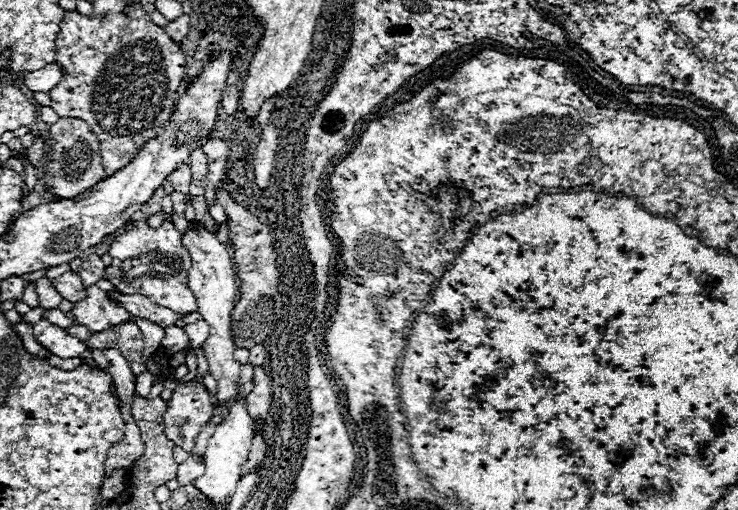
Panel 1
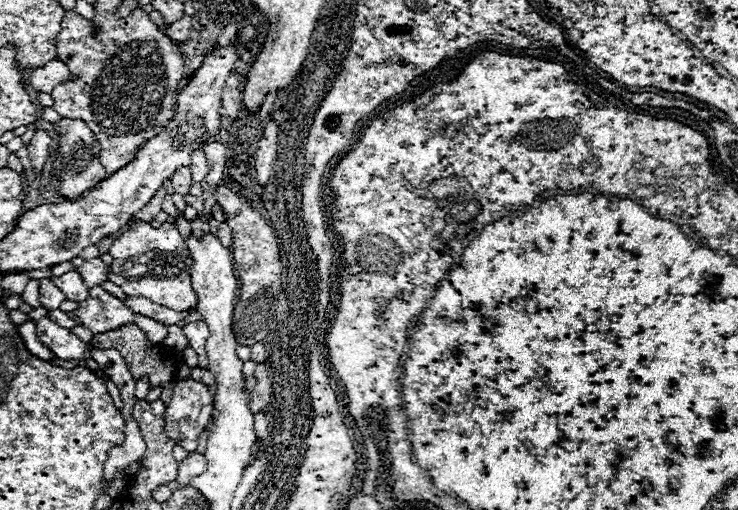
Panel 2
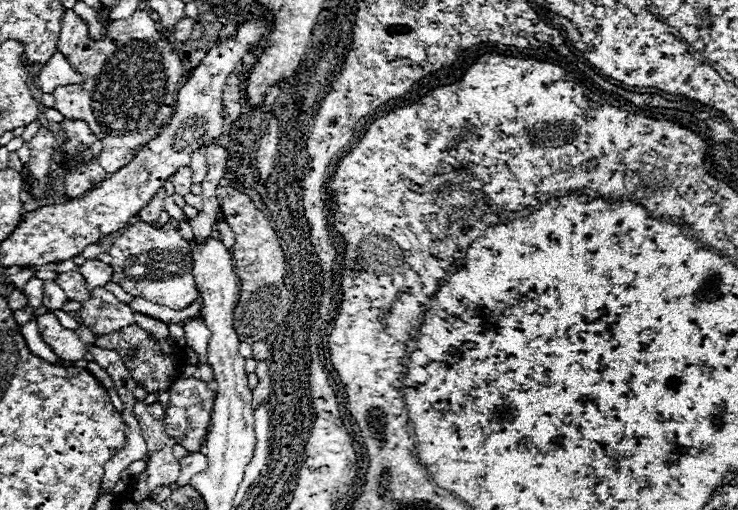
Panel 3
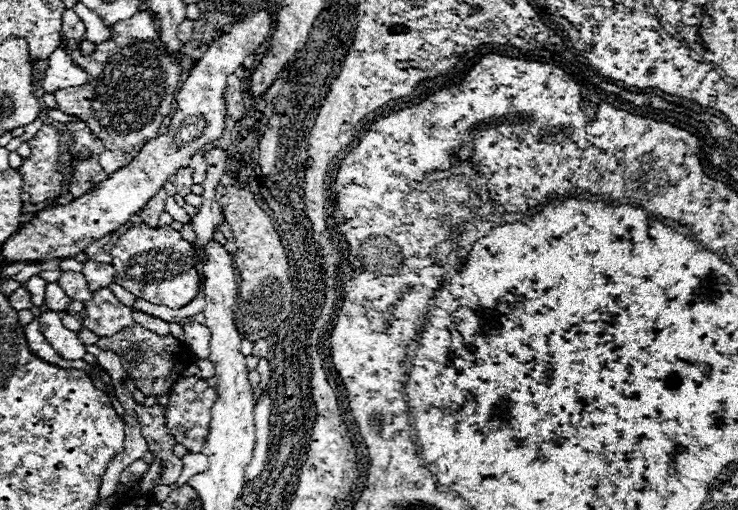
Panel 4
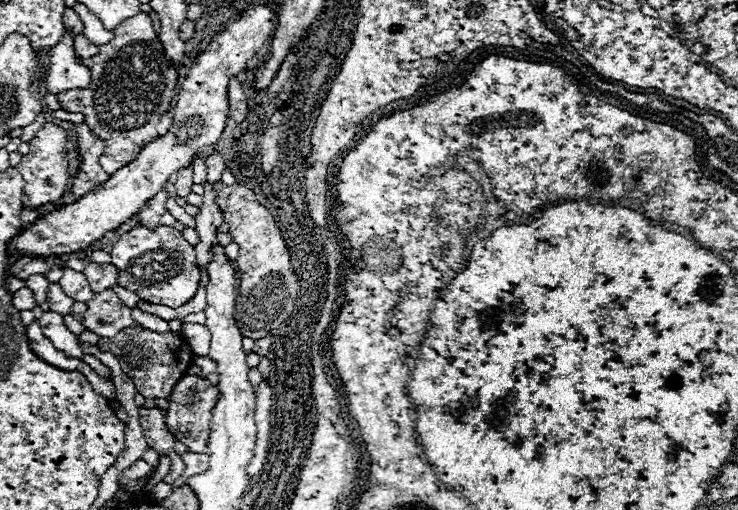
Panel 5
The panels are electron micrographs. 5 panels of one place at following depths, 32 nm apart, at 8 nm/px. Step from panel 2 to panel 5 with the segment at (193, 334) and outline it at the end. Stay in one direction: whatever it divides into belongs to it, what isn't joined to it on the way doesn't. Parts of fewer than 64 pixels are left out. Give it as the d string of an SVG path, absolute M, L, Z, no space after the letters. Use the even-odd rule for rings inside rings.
M197 323L182 324L182 334L197 356L208 356L211 334L205 325Z

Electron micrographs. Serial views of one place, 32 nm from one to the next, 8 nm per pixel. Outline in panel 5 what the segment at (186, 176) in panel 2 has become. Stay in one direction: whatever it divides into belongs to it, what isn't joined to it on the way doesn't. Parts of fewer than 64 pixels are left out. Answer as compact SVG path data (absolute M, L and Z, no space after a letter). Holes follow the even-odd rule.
M182 168L182 170L178 170L176 172L176 176L172 178L172 182L174 182L174 186L176 186L176 192L178 192L178 196L182 196L182 198L186 198L190 192L192 192L192 168Z

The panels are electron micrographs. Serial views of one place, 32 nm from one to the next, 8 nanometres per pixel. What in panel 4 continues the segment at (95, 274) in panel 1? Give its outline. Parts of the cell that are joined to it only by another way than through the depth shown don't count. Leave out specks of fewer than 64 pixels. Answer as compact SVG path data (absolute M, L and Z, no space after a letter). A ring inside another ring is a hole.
M92 260L86 262L82 274L86 276L92 292L96 292L98 288L106 288L116 278L116 270L114 270L112 264L98 264L98 262L92 262Z

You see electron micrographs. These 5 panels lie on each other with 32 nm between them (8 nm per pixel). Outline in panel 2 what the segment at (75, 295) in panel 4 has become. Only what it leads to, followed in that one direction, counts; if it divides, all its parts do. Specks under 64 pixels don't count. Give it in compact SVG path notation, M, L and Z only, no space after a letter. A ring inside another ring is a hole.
M66 272L66 274L58 276L58 278L54 278L52 282L64 292L66 300L82 302L88 296L88 288L84 286L84 280L82 280L82 276L78 272Z

